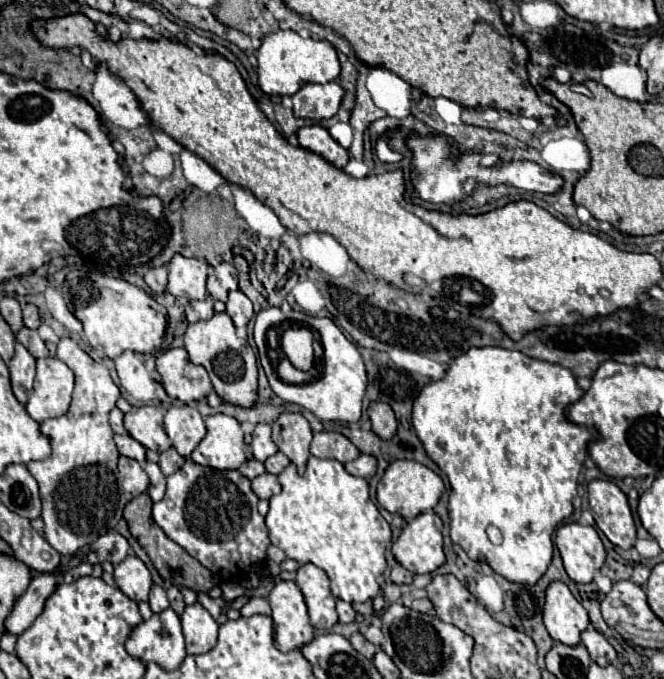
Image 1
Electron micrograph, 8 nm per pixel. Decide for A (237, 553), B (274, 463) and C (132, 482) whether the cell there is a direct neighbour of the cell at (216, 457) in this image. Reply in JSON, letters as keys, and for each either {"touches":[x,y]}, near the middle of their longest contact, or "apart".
{"A":{"touches":[210,466]},"B":"apart","C":"apart"}

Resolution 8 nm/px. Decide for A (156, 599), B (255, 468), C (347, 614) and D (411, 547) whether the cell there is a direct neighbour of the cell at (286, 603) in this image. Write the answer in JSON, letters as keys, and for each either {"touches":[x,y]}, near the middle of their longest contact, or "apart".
{"A":"apart","B":"apart","C":"apart","D":"apart"}

